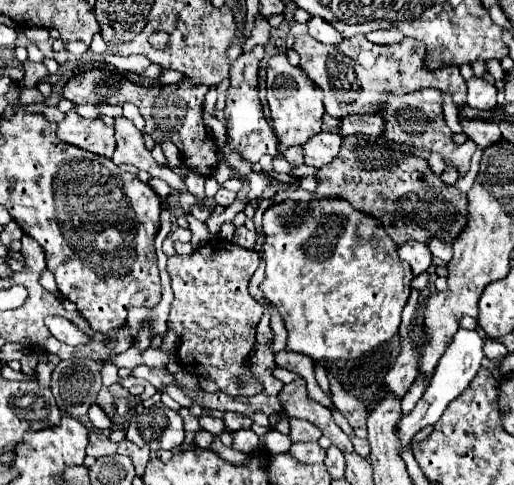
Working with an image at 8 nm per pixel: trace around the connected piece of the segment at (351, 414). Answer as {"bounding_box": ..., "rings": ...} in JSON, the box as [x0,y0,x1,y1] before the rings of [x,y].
{"bounding_box":[328,375,367,438],"rings":[[[328,375],[330,377],[330,397],[332,397],[332,403],[340,409],[340,413],[348,419],[350,427],[355,430],[355,435],[359,438],[367,437],[366,430],[366,405],[356,397],[352,395],[350,391],[346,391],[336,379],[334,375]]]}

